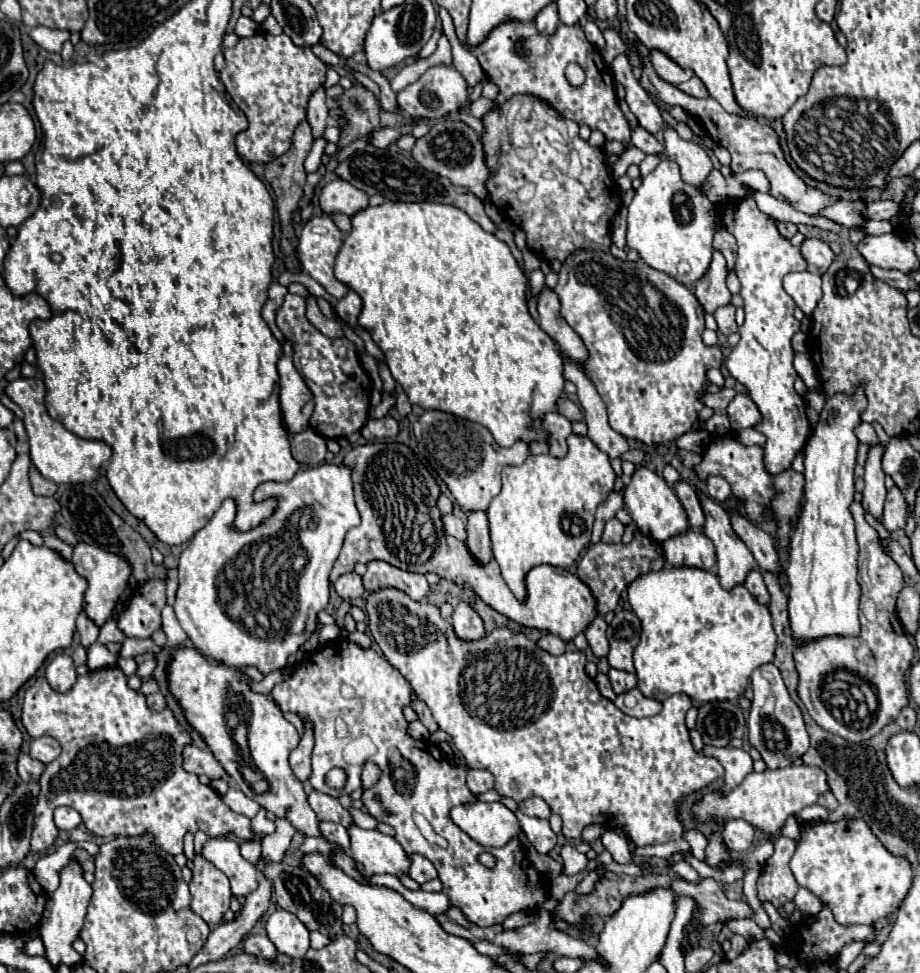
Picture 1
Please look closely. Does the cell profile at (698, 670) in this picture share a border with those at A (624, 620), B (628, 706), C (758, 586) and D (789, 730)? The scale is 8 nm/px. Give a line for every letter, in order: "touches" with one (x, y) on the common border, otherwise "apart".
A: touches (638, 639)
B: touches (648, 696)
C: touches (754, 597)
D: touches (756, 668)

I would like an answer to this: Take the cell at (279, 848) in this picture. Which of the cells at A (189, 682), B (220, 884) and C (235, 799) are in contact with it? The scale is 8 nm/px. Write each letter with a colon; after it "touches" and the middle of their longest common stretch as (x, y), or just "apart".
A: touches (288, 822)
B: apart
C: apart

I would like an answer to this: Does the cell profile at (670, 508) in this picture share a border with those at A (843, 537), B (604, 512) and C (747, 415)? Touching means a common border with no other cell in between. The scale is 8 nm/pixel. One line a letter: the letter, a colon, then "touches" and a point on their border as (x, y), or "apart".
A: apart
B: touches (623, 498)
C: apart

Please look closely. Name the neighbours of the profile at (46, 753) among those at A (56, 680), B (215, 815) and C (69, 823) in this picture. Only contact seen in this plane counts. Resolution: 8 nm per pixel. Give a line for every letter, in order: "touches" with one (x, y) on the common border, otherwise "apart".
A: apart
B: touches (54, 740)
C: apart

